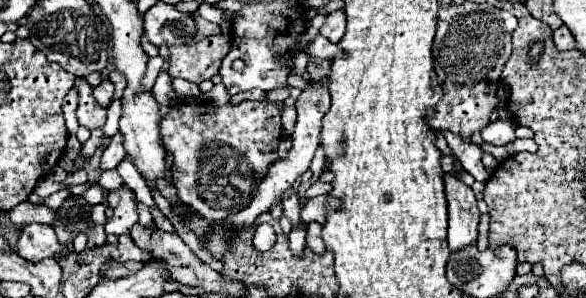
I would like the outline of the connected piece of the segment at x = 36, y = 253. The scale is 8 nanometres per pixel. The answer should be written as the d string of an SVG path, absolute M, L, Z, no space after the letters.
M29 224L19 232L17 238L17 254L25 260L43 260L53 258L53 252L61 248L55 232L47 224Z

